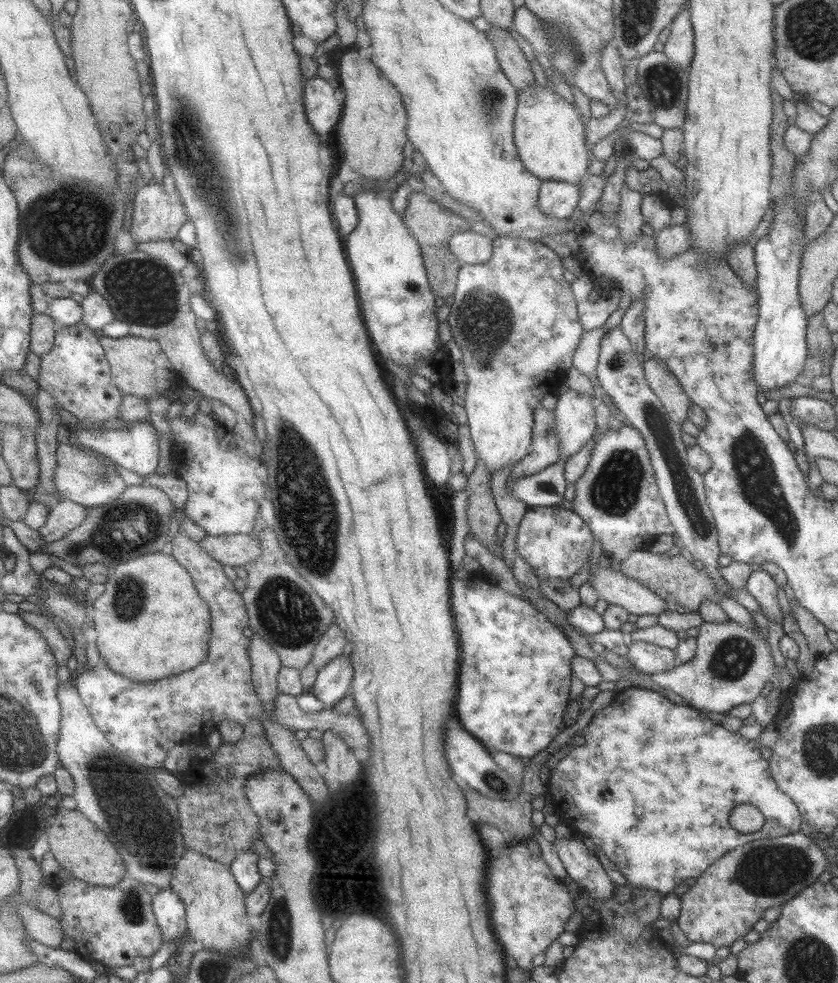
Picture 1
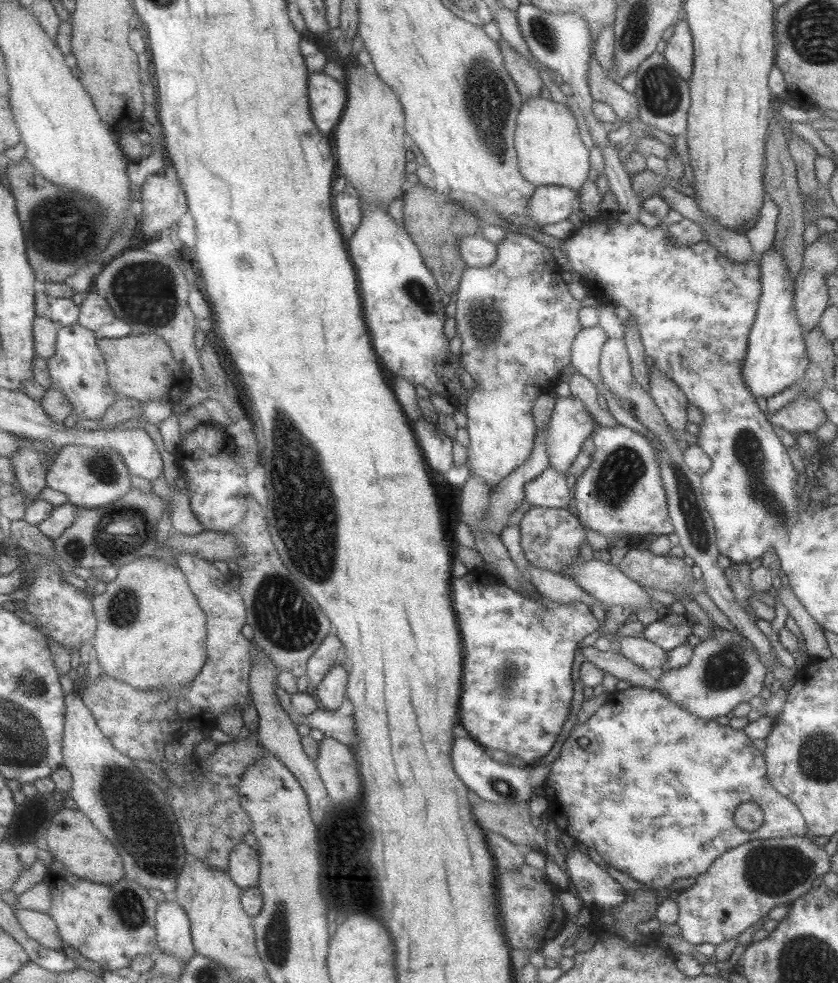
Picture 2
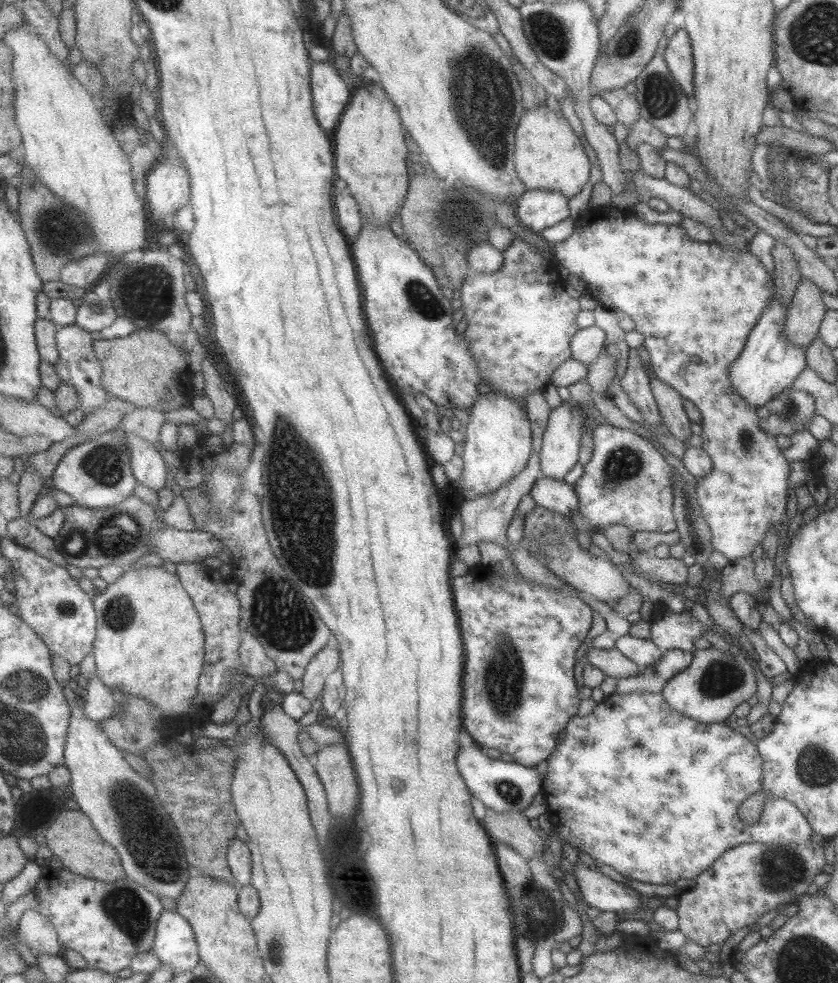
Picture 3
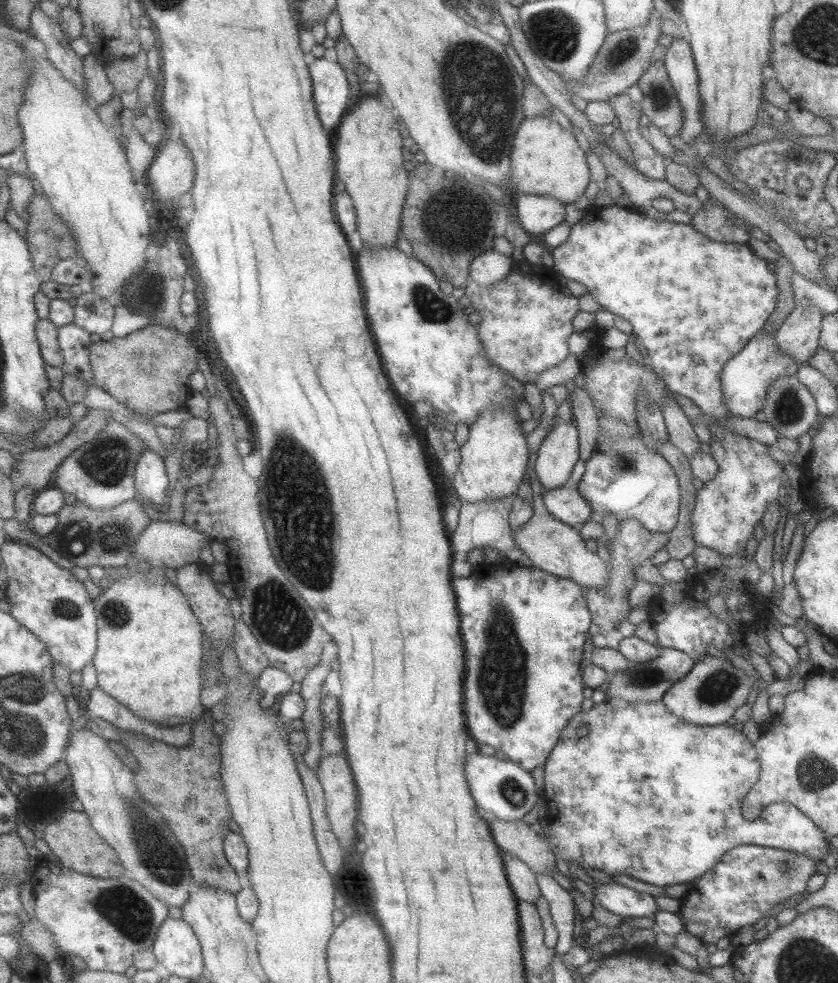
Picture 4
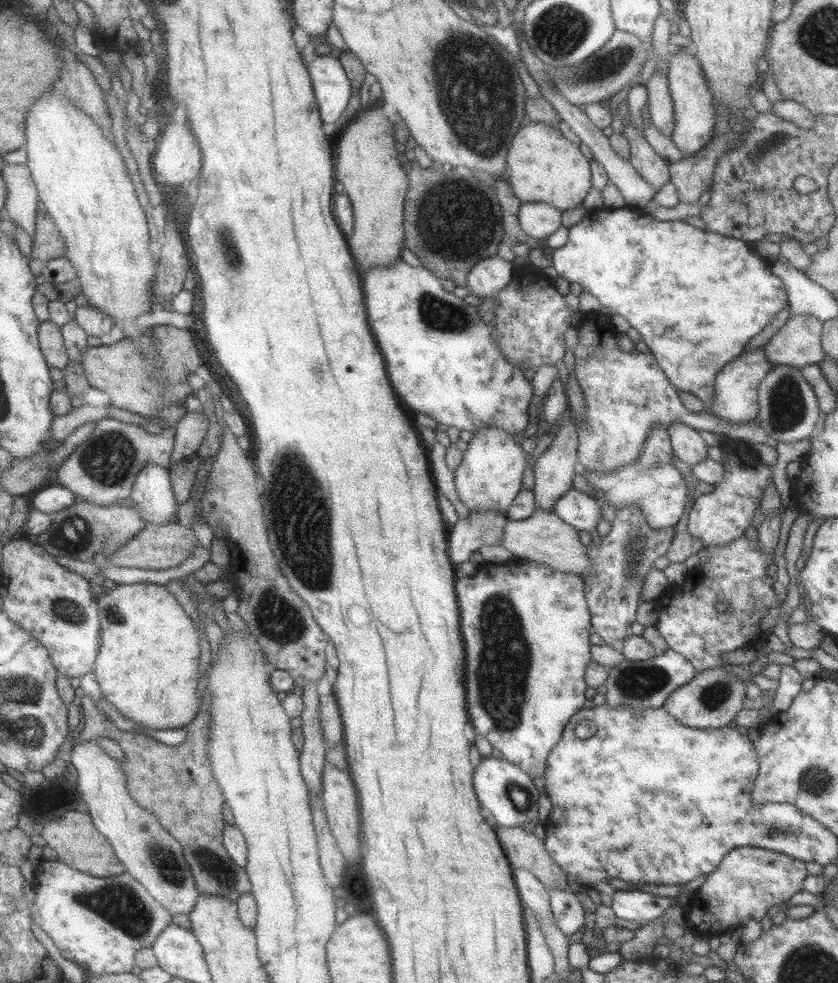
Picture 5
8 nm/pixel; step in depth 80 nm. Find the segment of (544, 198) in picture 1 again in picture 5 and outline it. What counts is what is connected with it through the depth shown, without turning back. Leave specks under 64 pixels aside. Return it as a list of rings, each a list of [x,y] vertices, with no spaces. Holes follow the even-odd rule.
[[[520,201],[517,218],[521,230],[537,240],[546,239],[561,225],[561,211],[546,202]]]

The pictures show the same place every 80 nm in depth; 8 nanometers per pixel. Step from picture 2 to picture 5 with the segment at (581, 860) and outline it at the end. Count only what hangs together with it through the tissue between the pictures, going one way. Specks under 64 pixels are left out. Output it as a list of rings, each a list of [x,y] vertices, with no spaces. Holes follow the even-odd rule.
[[[617,890],[611,897],[610,909],[617,918],[633,921],[637,926],[638,924],[647,924],[653,918],[661,916],[671,900],[677,901],[675,898],[647,894],[647,892],[639,890]]]

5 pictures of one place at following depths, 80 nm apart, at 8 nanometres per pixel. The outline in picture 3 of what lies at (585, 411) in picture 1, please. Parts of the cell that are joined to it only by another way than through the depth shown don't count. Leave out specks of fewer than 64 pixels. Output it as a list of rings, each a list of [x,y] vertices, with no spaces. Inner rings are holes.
[[[571,401],[562,402],[557,408],[550,410],[548,421],[542,434],[542,445],[538,452],[541,476],[561,480],[573,468],[578,462],[581,433],[587,425],[588,422],[584,417],[584,412],[579,405]]]

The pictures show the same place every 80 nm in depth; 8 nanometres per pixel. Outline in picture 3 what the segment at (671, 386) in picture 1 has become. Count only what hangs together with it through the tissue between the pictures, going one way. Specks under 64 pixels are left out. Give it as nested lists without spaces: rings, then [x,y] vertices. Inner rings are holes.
[[[651,374],[649,378],[651,378],[652,396],[662,418],[661,422],[668,428],[671,436],[685,443],[691,432],[689,430],[690,420],[683,409],[684,399],[669,384],[661,382],[657,377],[653,378]]]

